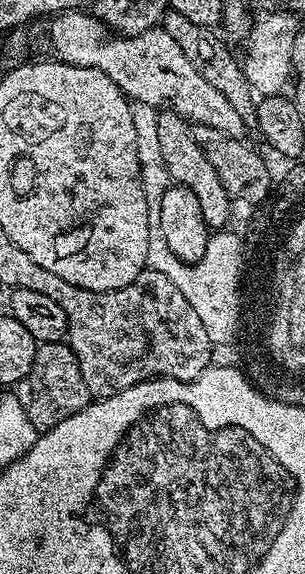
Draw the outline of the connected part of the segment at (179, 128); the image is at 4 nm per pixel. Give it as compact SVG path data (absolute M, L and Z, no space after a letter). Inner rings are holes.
M170 110L159 112L157 138L161 141L161 156L165 158L167 175L176 185L188 188L193 194L197 194L197 202L201 205L201 214L205 218L208 229L226 229L233 201L221 186L221 178L217 176L217 170L213 170L213 162L209 162L209 158L195 141L191 130L192 125L178 112Z

